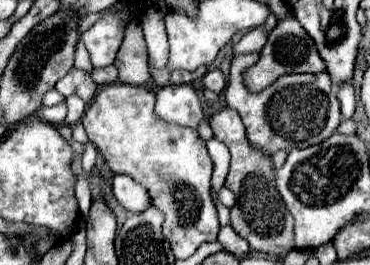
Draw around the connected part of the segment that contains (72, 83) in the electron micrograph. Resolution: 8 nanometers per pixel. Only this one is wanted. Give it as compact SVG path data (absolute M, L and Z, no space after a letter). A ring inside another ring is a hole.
M71 69L63 79L57 81L55 89L63 95L79 95L85 103L89 103L97 91L97 83L91 79L91 75L87 71L79 71L79 69Z

